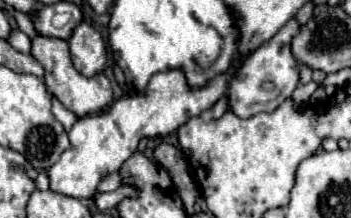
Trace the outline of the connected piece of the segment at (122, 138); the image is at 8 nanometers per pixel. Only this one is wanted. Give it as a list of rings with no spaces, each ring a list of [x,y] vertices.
[[[236,58],[226,72],[214,76],[200,88],[192,88],[186,80],[186,74],[178,68],[158,72],[150,78],[144,92],[130,90],[116,98],[106,110],[78,118],[72,130],[68,132],[70,148],[64,150],[60,160],[48,170],[50,190],[72,198],[92,198],[96,194],[98,182],[104,176],[116,172],[136,152],[138,142],[142,138],[172,134],[188,118],[200,116],[204,110],[214,106],[226,94],[228,82],[236,74],[238,66],[240,58]]]

